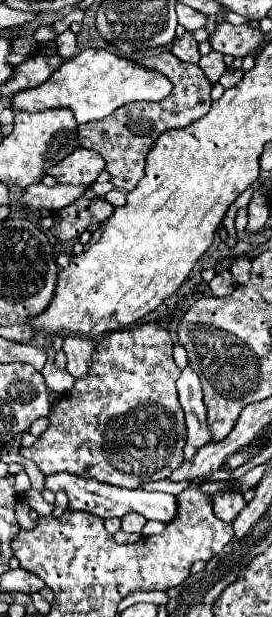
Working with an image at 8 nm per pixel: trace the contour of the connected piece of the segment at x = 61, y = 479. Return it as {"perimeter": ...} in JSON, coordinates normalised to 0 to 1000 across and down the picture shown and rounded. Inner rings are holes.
{"perimeter":[[[199,768],[199,771],[169,771],[169,794],[213,797],[235,794],[250,801],[250,827],[309,827],[331,830],[346,836],[368,840],[449,840],[471,830],[507,830],[537,840],[574,840],[588,846],[632,846],[647,840],[654,820],[647,820],[647,807],[603,797],[537,797],[522,791],[478,794],[478,791],[434,791],[434,788],[382,788],[375,781],[353,778],[324,778],[324,775],[279,775],[265,768]]]}

